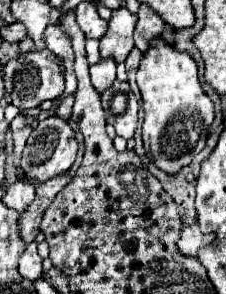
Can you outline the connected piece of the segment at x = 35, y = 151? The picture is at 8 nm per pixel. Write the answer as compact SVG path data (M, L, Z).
M50 115L42 121L38 121L38 127L30 133L28 137L28 143L24 147L24 153L22 153L22 159L18 163L18 169L24 171L26 179L30 181L38 181L38 183L44 183L52 177L58 177L58 175L64 175L76 161L76 153L78 153L79 144L74 137L74 131L72 127L68 125L68 121L56 117L56 115Z

